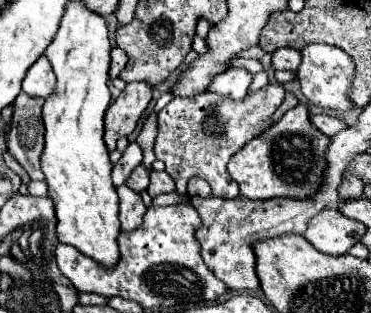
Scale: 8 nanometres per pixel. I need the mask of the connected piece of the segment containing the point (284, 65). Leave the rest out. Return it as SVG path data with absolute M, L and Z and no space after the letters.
M282 48L272 54L272 68L274 70L288 70L288 72L298 72L300 66L300 52L292 48Z

